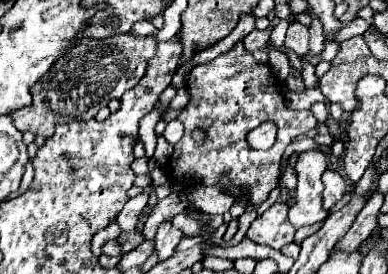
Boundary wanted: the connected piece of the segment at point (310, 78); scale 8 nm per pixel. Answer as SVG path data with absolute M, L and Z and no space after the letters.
M303 60L303 72L301 72L301 76L303 76L303 82L305 82L305 86L307 86L307 88L315 88L315 86L317 86L315 68L313 68L311 64L307 64L305 60Z

